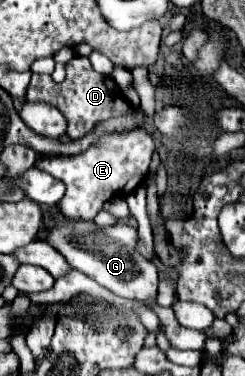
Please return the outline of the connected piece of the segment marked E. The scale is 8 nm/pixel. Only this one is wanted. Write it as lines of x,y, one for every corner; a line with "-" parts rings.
136,128
128,132
104,134
88,150
74,156
42,156
36,160
34,168
64,182
66,196
58,202
58,208
66,220
94,220
106,200
126,196
144,182
152,154
154,140
150,132

